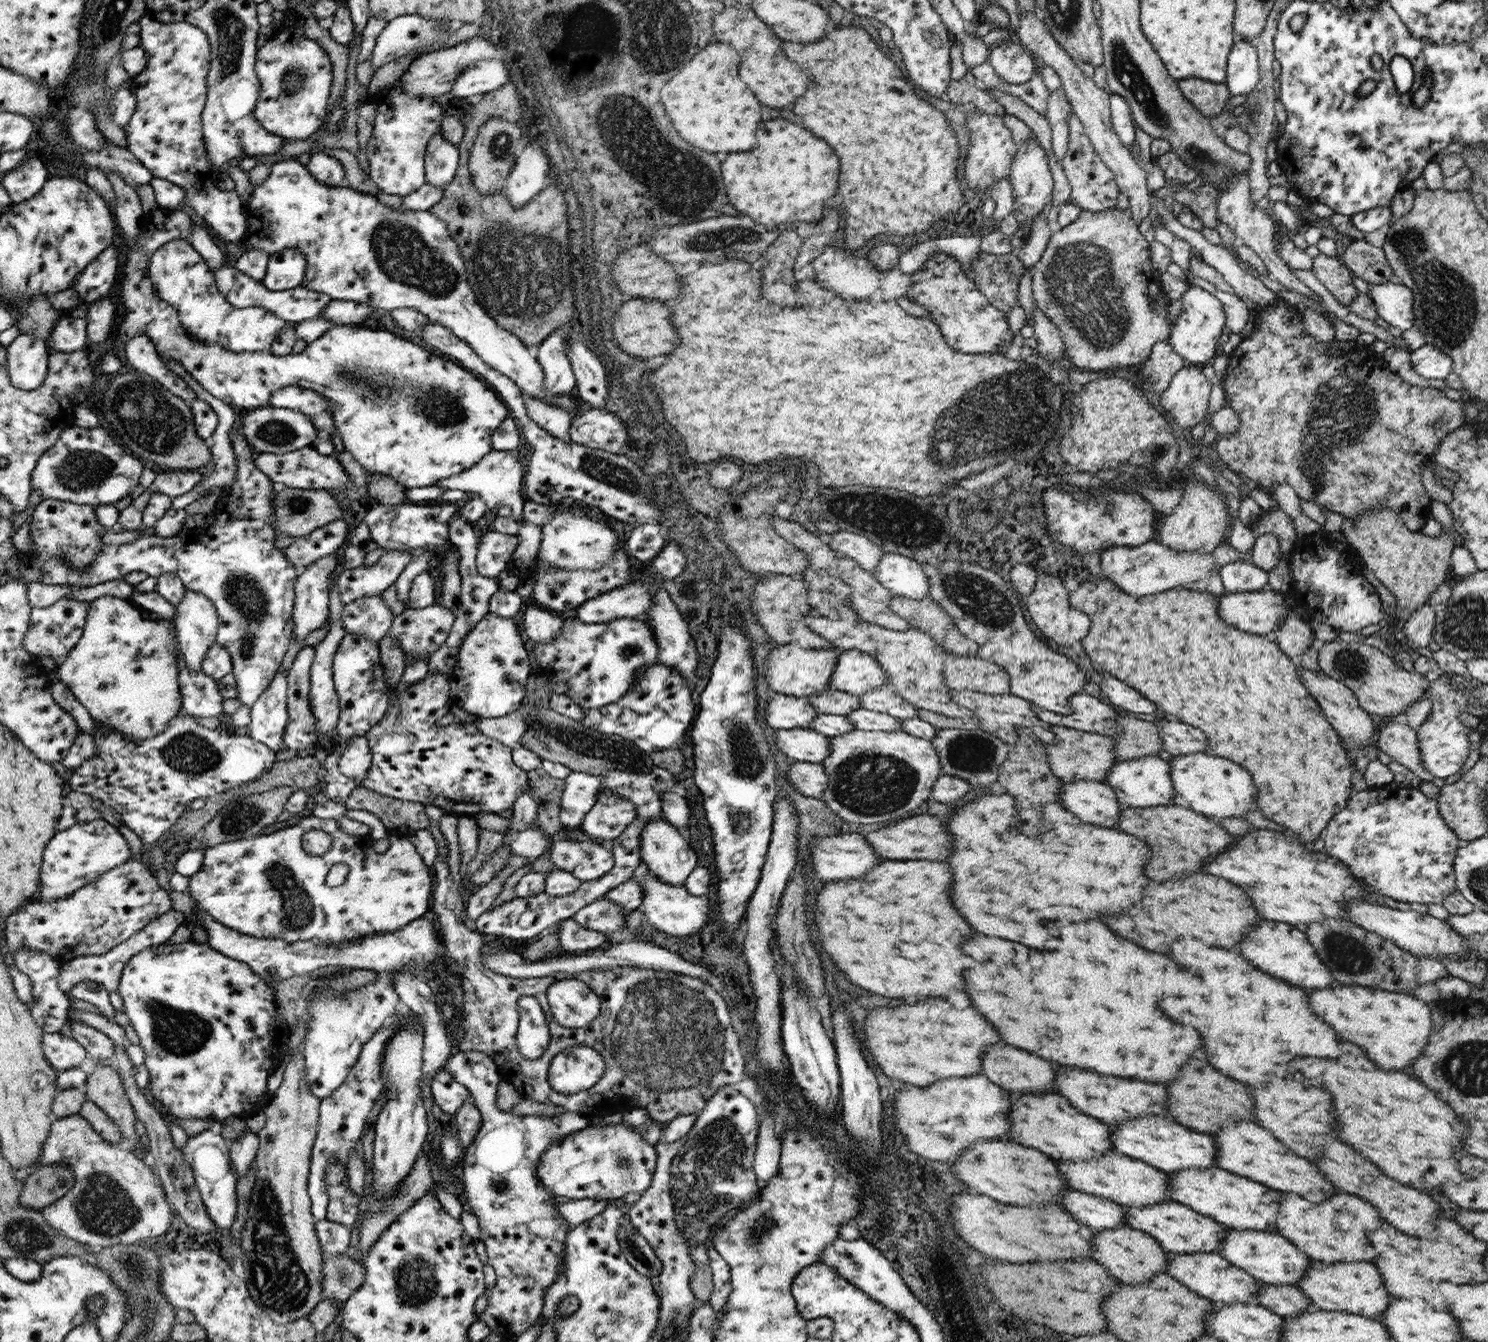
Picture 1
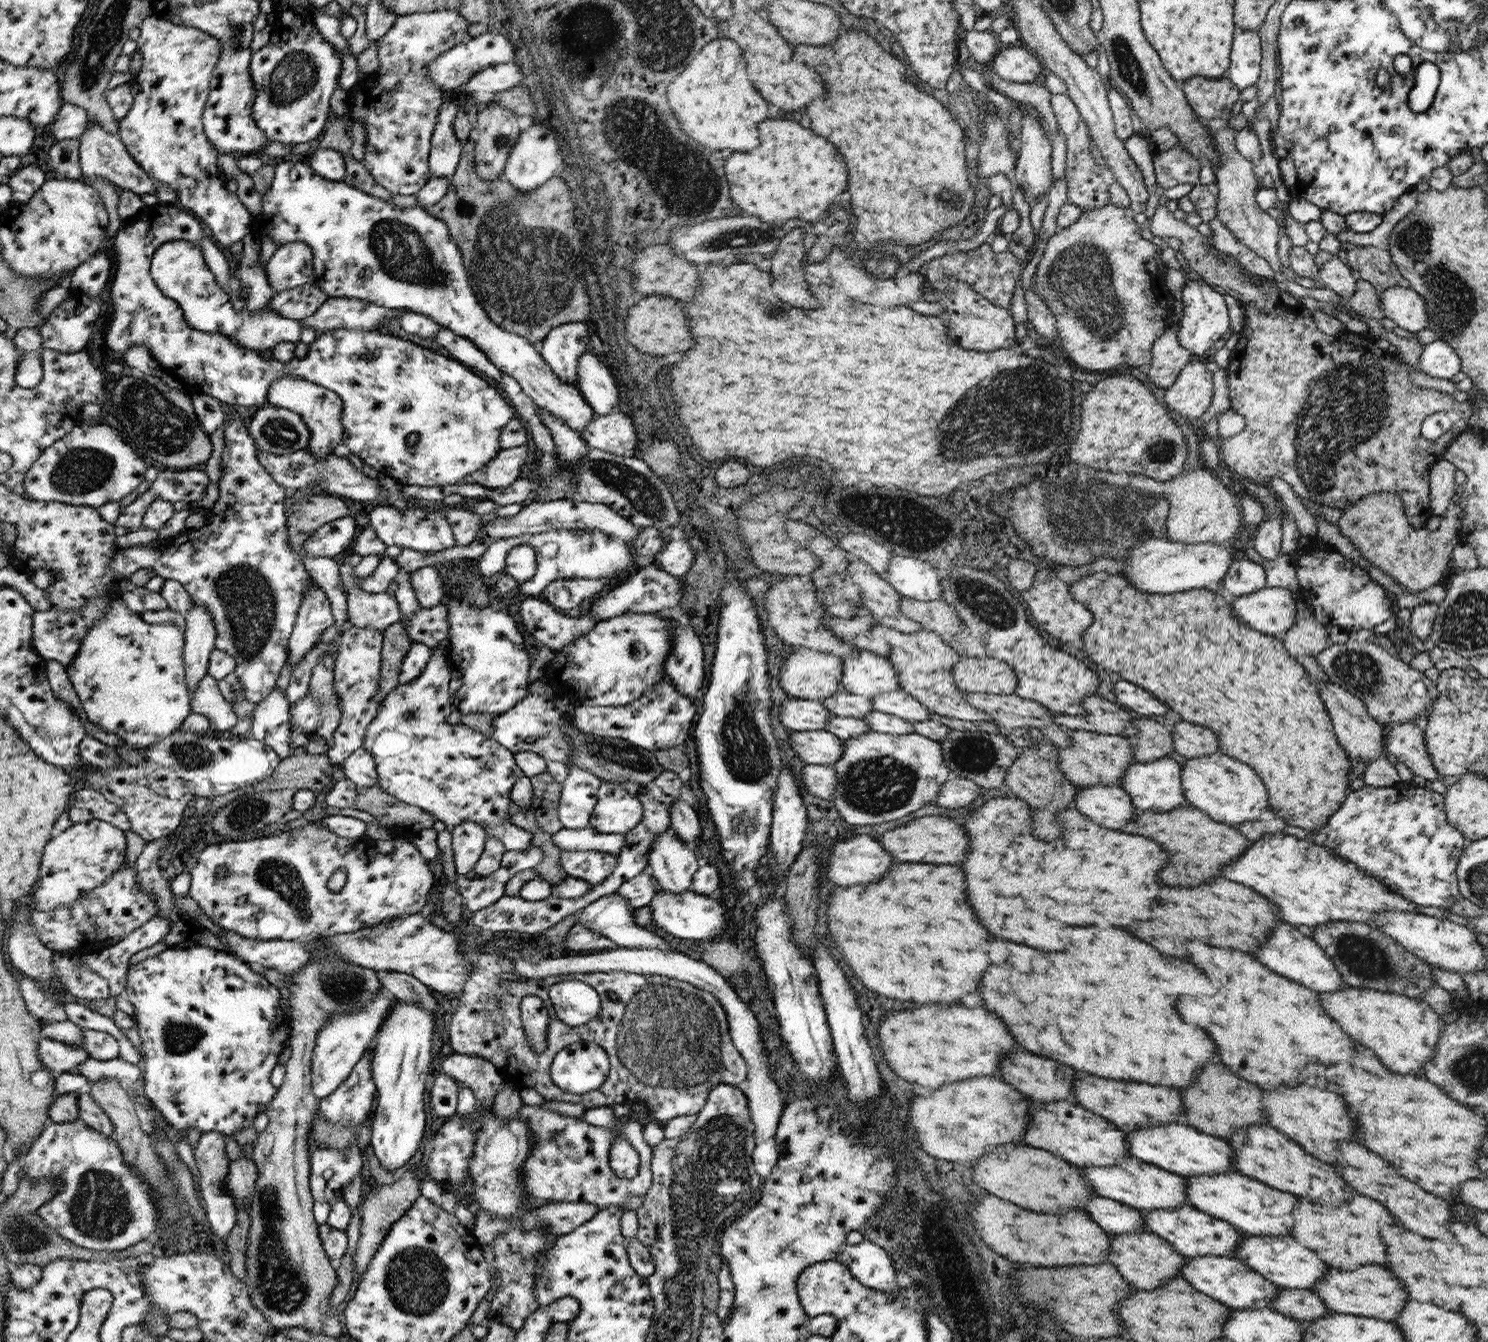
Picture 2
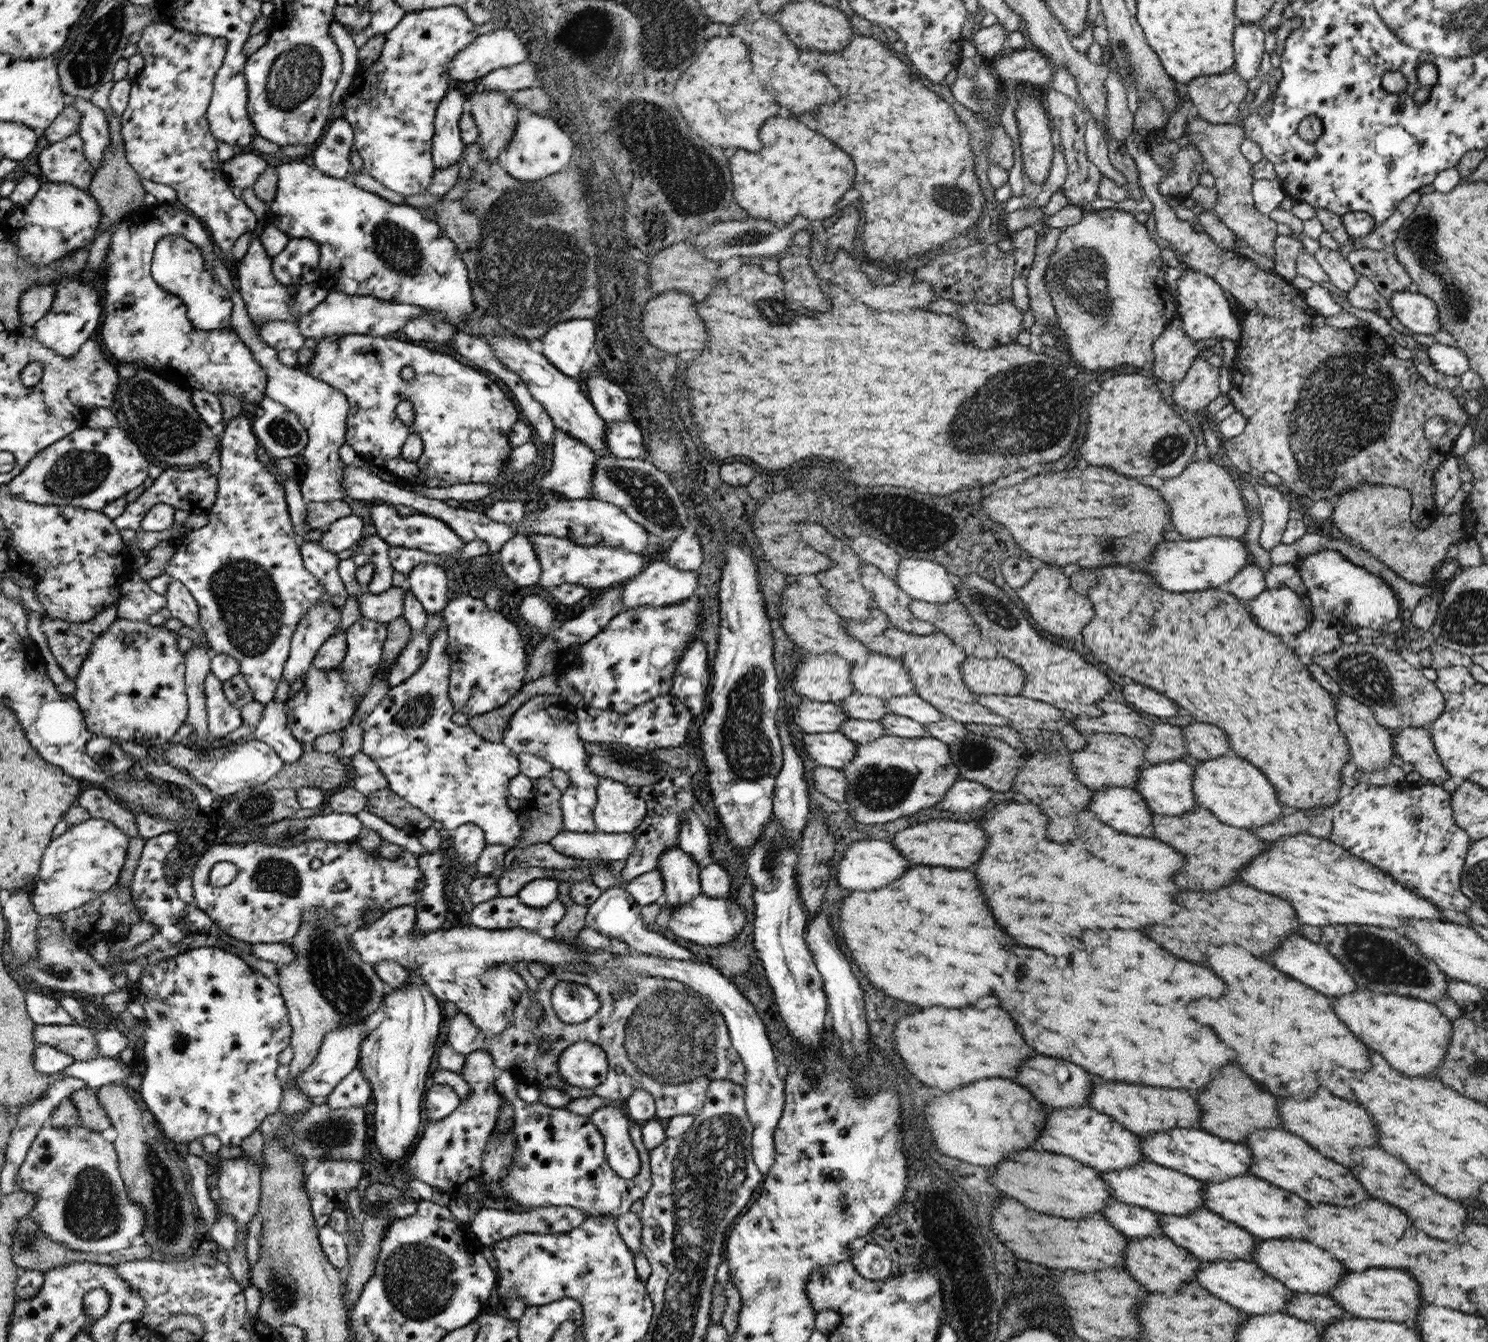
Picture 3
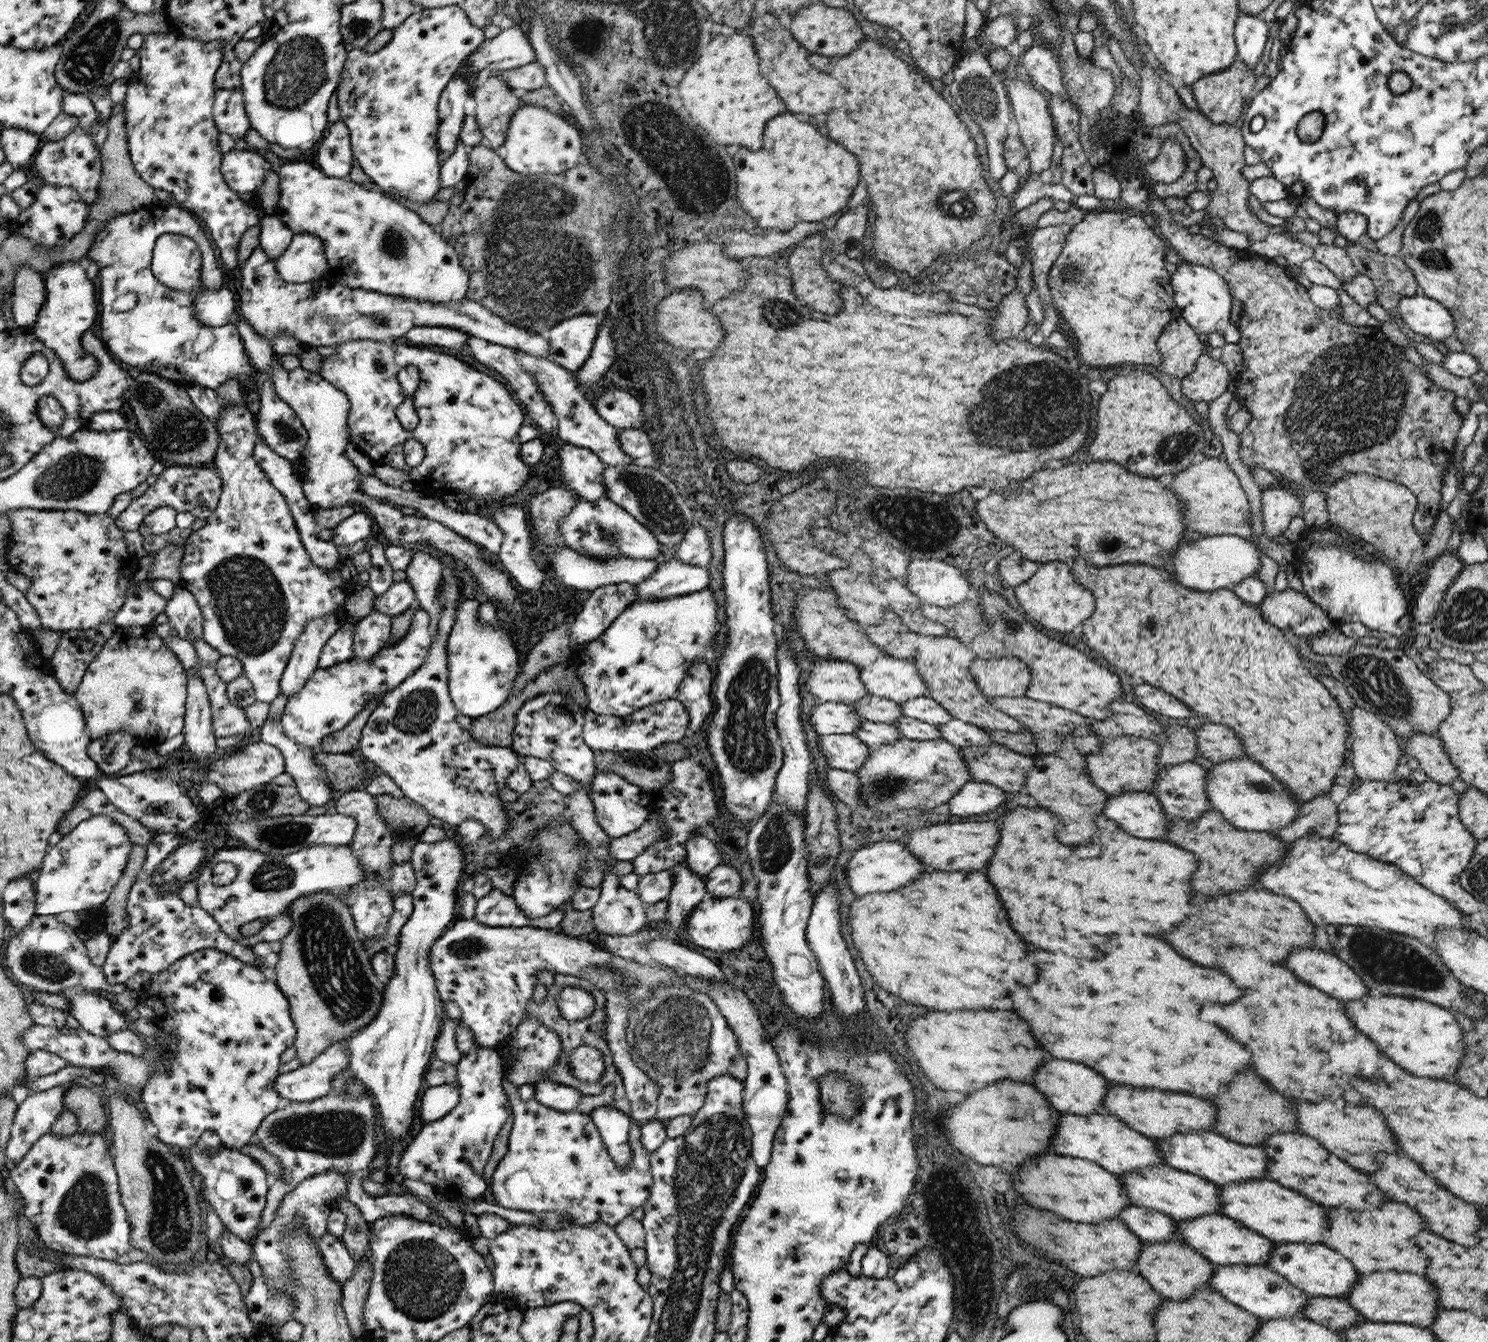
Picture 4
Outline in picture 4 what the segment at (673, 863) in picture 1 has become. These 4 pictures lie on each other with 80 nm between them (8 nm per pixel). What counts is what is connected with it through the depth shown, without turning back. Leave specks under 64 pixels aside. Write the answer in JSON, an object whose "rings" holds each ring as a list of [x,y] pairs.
{"rings":[[[686,860],[678,863],[671,873],[675,880],[675,886],[666,898],[669,902],[667,908],[667,912],[670,914],[669,920],[681,939],[690,940],[685,931],[687,918],[695,912],[695,908],[705,900],[704,896],[709,892],[704,880],[692,873]]]}

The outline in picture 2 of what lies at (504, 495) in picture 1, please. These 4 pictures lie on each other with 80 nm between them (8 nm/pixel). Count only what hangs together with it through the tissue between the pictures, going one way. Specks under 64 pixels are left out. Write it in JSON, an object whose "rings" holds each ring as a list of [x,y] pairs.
{"rings":[[[526,443],[503,449],[483,470],[469,474],[458,484],[471,482],[480,484],[484,488],[508,488],[520,478],[520,470],[522,470],[526,458],[528,458],[528,445]]]}

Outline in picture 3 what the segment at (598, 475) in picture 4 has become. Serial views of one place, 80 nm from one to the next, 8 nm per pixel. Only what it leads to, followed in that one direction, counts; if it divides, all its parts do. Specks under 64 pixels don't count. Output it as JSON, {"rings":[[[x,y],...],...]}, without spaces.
{"rings":[[[555,429],[554,434],[554,460],[552,468],[542,478],[535,478],[536,486],[548,488],[562,499],[588,499],[591,496],[593,474],[597,456],[595,452],[583,442],[572,438],[569,434]]]}

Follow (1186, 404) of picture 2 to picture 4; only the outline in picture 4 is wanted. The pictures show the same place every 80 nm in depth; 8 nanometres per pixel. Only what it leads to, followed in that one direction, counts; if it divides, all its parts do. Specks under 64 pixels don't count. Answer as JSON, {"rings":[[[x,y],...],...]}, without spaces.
{"rings":[[[1202,353],[1198,357],[1195,369],[1190,371],[1182,379],[1182,394],[1189,399],[1188,401],[1193,401],[1195,405],[1198,404],[1198,402],[1208,404],[1227,391],[1230,377],[1231,374],[1224,363],[1219,361],[1219,359],[1212,358],[1206,353]]]}

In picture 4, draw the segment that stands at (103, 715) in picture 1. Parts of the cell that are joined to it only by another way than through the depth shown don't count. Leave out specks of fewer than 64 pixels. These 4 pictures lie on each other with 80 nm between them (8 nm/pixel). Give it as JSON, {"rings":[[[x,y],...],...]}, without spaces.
{"rings":[[[148,625],[148,628],[118,627],[102,647],[102,651],[88,665],[74,696],[82,705],[84,717],[87,718],[87,730],[92,740],[110,732],[127,732],[139,735],[140,744],[156,748],[167,738],[182,734],[182,728],[185,728],[186,672],[180,660],[168,650],[168,646],[164,646],[164,641],[152,630],[152,625]]]}

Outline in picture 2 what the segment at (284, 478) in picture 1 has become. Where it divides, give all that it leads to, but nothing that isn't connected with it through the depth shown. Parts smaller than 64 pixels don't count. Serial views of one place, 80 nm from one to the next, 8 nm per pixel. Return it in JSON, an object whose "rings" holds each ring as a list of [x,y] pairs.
{"rings":[[[307,449],[297,450],[288,455],[259,452],[259,460],[264,468],[281,484],[287,491],[304,489],[307,486],[318,487],[328,495],[350,498],[361,502],[385,498],[383,488],[376,478],[364,476],[348,459],[329,454],[328,456],[314,456]]]}

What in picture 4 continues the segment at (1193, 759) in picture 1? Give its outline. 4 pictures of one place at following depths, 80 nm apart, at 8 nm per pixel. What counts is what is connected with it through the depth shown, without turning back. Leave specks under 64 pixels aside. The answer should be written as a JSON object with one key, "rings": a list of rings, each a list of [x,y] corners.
{"rings":[[[1250,758],[1216,763],[1214,768],[1207,770],[1205,791],[1210,808],[1221,812],[1232,826],[1240,830],[1272,833],[1295,822],[1302,808],[1284,783]]]}

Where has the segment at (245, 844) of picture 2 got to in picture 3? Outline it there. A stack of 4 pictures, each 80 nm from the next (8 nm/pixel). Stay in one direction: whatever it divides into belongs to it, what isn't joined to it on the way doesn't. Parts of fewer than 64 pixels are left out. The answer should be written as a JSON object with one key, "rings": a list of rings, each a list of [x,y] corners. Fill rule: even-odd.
{"rings":[[[313,838],[298,846],[272,846],[267,842],[221,843],[210,847],[198,860],[192,871],[192,886],[194,889],[194,905],[203,910],[220,929],[232,938],[249,942],[250,944],[270,944],[290,942],[303,924],[303,912],[314,907],[323,906],[328,909],[337,921],[351,933],[358,929],[358,922],[363,914],[372,909],[378,909],[386,914],[396,907],[415,904],[422,898],[426,888],[426,874],[419,864],[418,856],[409,850],[394,860],[375,856],[367,849],[359,848],[357,840],[348,842],[326,842]],[[222,861],[228,861],[236,866],[237,875],[226,886],[212,886],[209,881],[210,870]],[[338,882],[346,882],[344,890],[336,890]]]}

